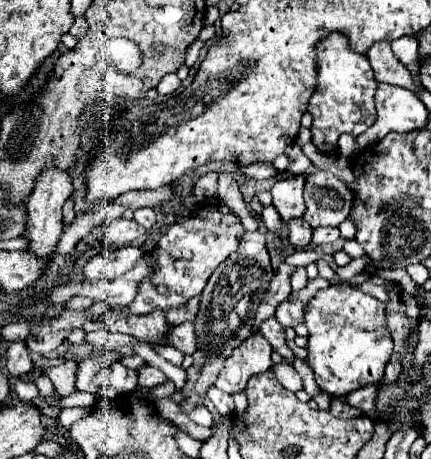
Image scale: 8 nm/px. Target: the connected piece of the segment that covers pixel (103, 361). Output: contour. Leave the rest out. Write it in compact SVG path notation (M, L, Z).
M105 352L101 356L79 360L77 372L75 372L75 388L101 398L99 390L101 390L101 386L105 386L109 382L111 362L115 362L115 360L119 360L119 354L115 354L115 352Z

